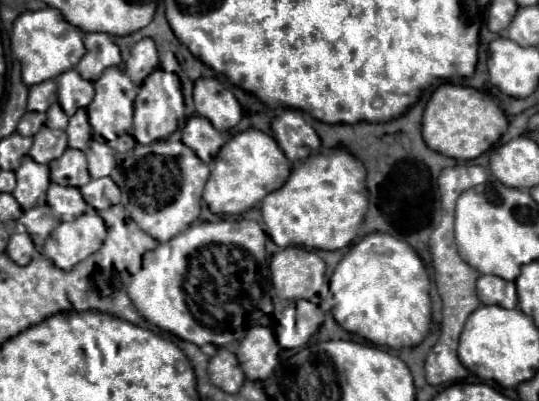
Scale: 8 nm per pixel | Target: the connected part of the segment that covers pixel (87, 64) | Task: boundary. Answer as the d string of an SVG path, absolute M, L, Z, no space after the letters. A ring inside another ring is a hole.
M85 33L83 43L85 43L87 53L81 57L81 63L77 63L77 67L75 67L83 79L97 81L99 75L103 73L103 69L121 63L119 47L113 43L111 35Z

